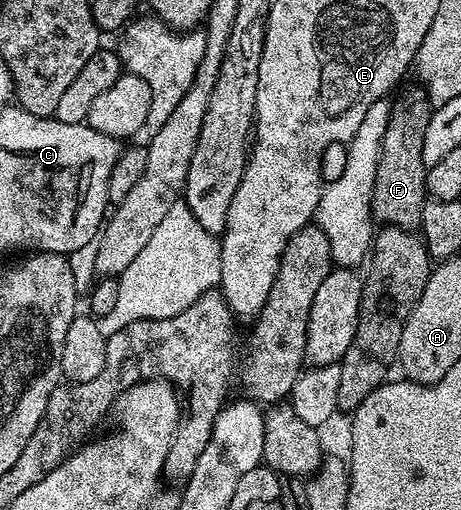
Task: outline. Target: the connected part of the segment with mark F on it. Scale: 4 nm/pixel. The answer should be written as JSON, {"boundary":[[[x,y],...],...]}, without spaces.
{"boundary":[[[424,89],[405,94],[390,109],[387,128],[381,141],[373,185],[373,217],[387,226],[417,228],[421,225],[421,210],[427,201],[426,166],[423,164],[423,132],[429,123],[431,103]]]}

